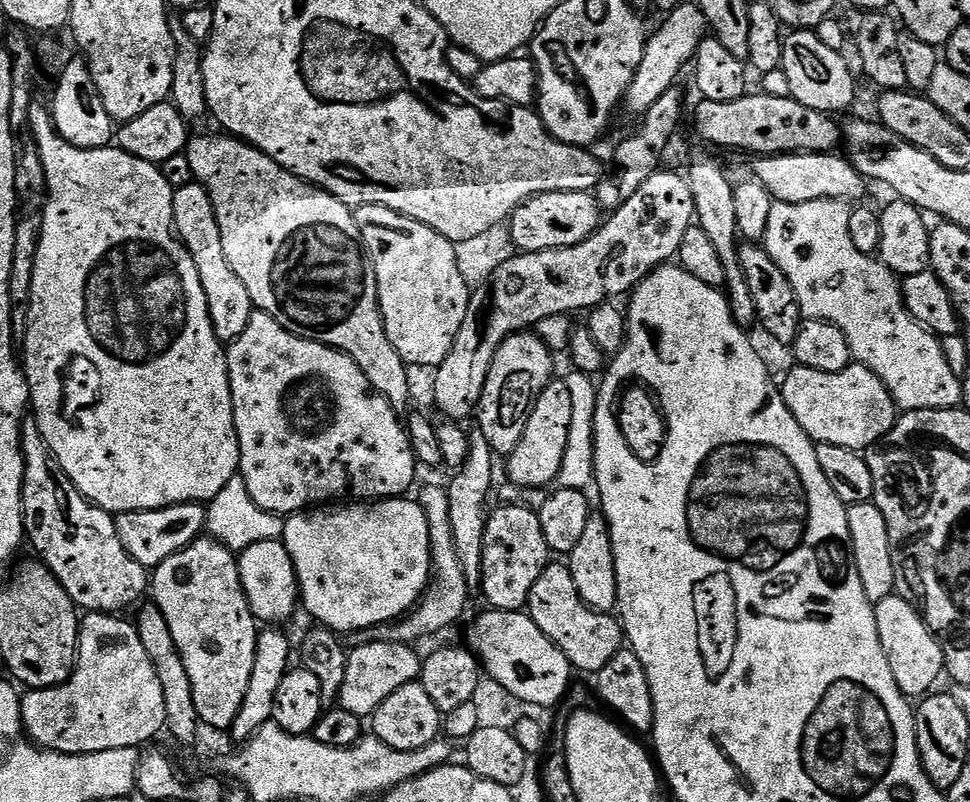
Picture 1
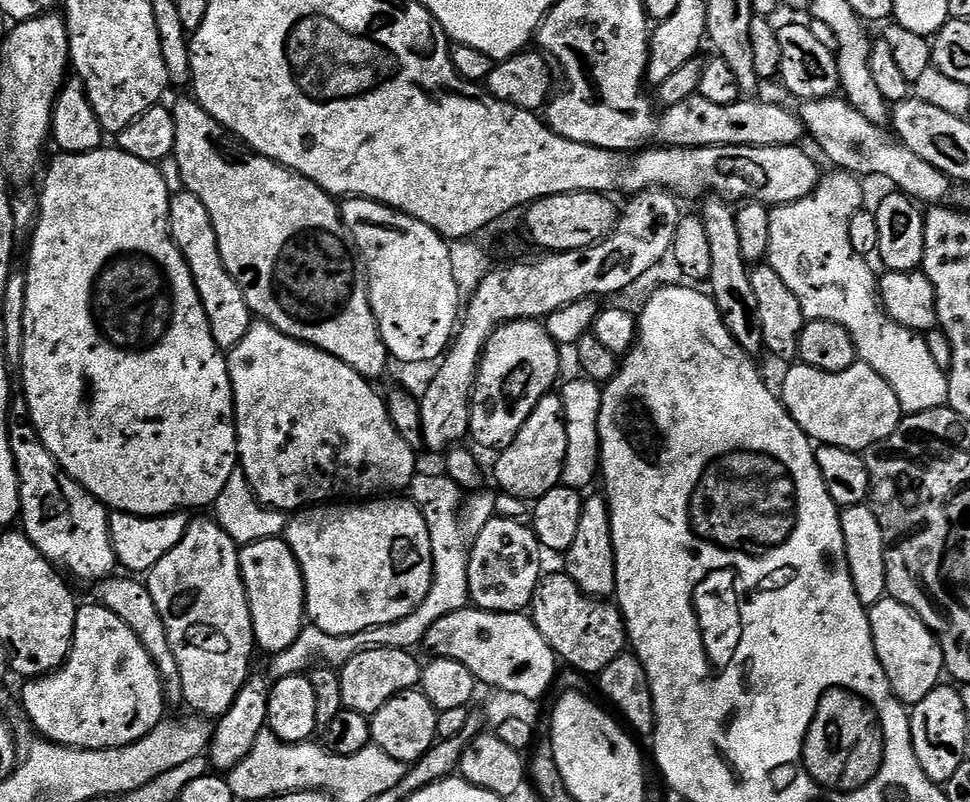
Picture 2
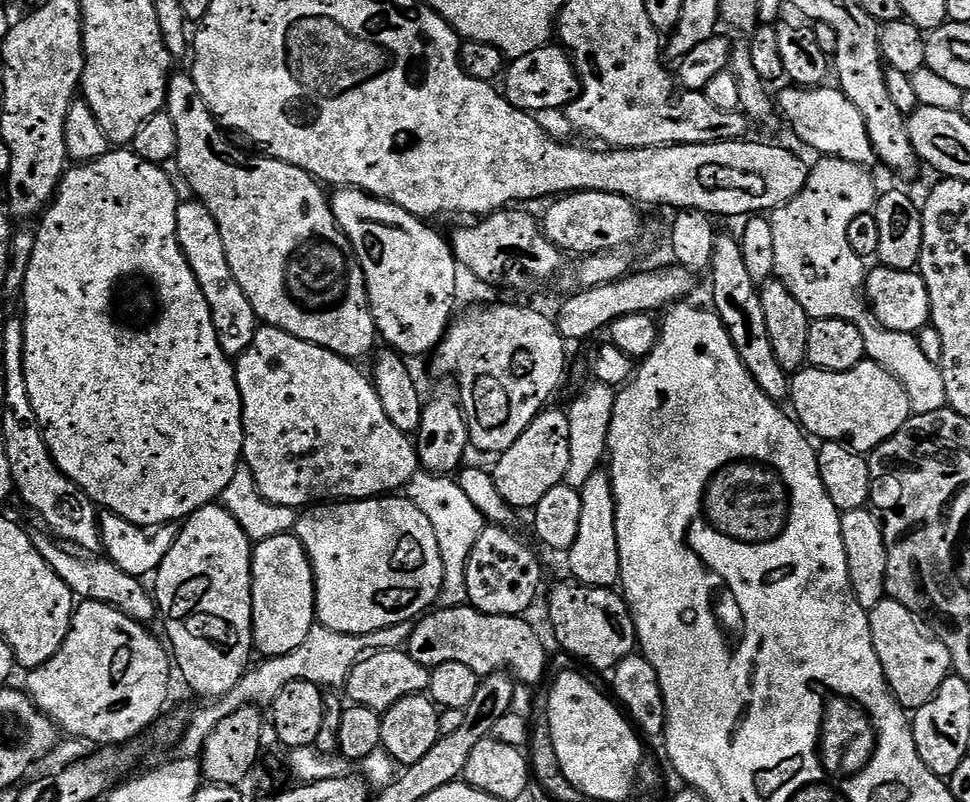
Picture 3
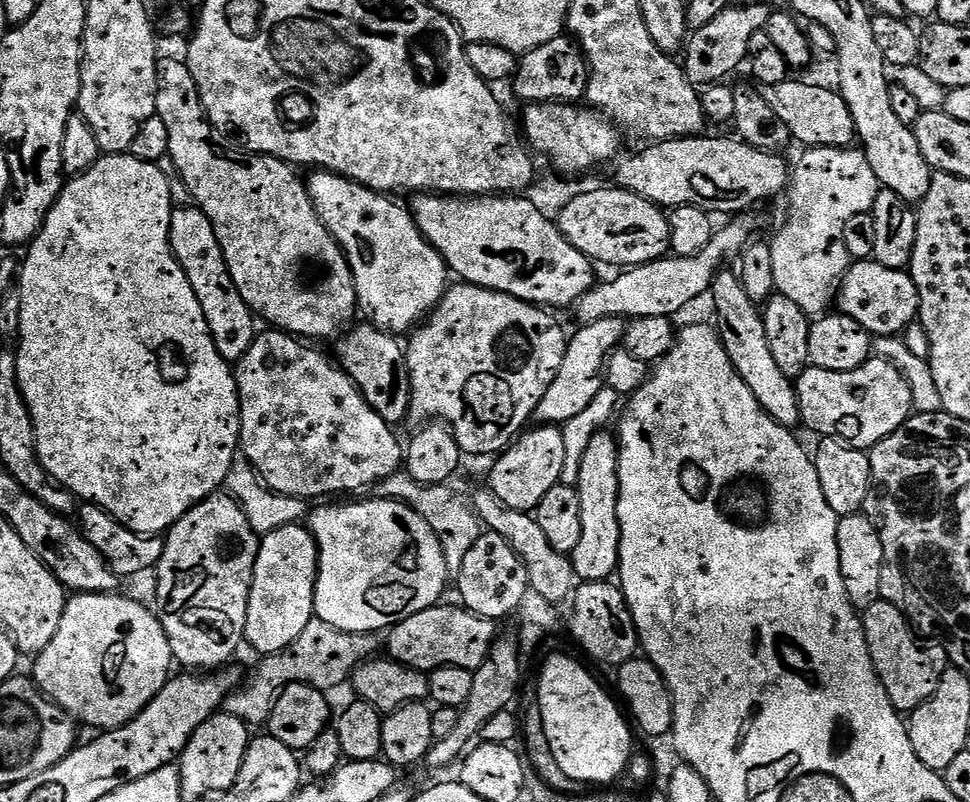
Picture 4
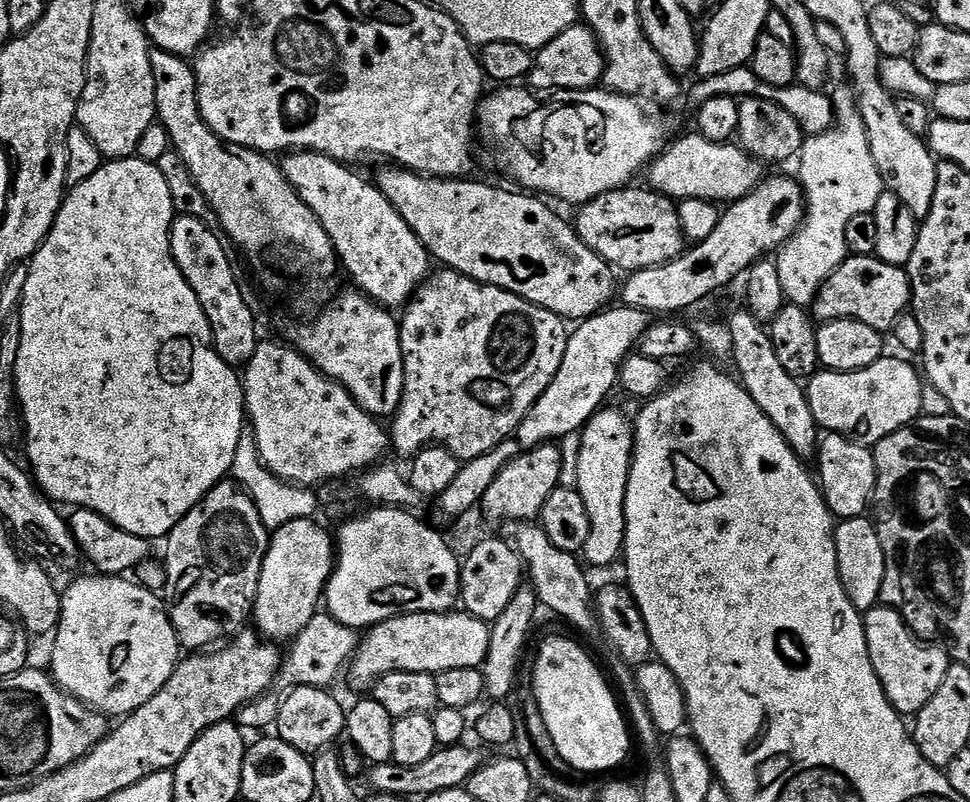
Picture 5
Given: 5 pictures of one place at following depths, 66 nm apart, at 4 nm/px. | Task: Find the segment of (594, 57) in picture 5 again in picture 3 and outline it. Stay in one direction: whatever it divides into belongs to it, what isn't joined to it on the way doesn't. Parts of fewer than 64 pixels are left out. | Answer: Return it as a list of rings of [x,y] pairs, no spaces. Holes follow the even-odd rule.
[[[545,46],[526,54],[522,58],[511,61],[502,77],[502,95],[516,108],[526,112],[541,114],[552,112],[555,108],[567,109],[569,104],[580,97],[580,76],[572,57],[563,47]]]

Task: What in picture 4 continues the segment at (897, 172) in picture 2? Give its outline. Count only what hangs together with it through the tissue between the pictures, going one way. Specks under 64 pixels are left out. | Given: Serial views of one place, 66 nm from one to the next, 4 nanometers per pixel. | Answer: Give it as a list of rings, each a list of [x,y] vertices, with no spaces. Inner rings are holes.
[[[789,78],[781,83],[761,85],[760,91],[778,118],[786,122],[786,130],[790,130],[790,134],[808,148],[846,148],[857,139],[848,103],[835,87],[823,88],[820,84]]]

